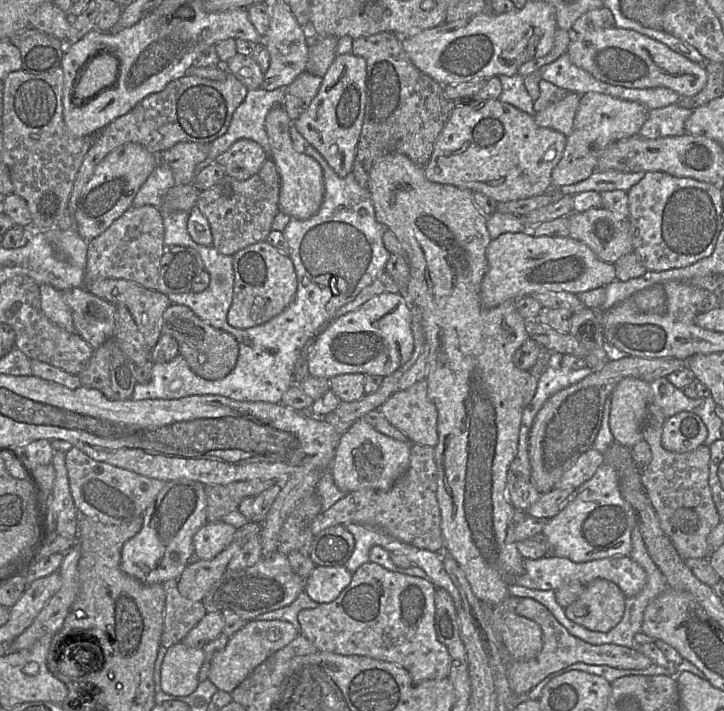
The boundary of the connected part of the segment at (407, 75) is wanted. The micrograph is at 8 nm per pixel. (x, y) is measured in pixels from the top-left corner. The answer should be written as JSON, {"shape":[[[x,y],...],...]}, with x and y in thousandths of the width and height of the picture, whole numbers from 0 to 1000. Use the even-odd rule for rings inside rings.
{"shape":[[[541,45],[488,55],[485,75],[506,86],[506,143],[486,243],[504,266],[515,232],[535,217],[557,217],[573,231],[587,233],[626,153],[626,142],[613,132],[613,121],[568,87],[554,56]]]}

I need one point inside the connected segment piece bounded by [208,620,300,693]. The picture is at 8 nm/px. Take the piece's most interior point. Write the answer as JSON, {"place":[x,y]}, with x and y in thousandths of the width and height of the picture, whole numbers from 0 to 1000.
{"place":[345,909]}

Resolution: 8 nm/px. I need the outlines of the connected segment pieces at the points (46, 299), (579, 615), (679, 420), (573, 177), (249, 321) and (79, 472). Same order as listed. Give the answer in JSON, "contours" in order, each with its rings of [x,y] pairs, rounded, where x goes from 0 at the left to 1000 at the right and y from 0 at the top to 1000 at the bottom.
{"contours":[[[[65,399],[55,401],[54,406],[57,433],[65,447],[86,463],[105,468],[99,440],[87,421],[84,409]]],[[[837,814],[807,823],[801,838],[780,855],[782,866],[814,886],[840,889],[860,869],[865,840],[858,828]]],[[[942,578],[920,591],[914,626],[927,636],[953,636],[972,624],[977,610],[977,602],[963,582]]],[[[812,129],[802,134],[790,187],[783,193],[778,219],[761,245],[762,264],[771,266],[814,250],[823,241],[827,224],[844,203],[883,190],[896,156],[881,143],[858,141],[830,131]]],[[[366,339],[343,345],[322,359],[323,408],[315,454],[341,463],[367,454],[396,433],[407,419],[410,391],[399,360]]],[[[104,627],[91,636],[90,653],[97,692],[110,726],[144,737],[164,738],[196,726],[229,679],[133,648]]]]}

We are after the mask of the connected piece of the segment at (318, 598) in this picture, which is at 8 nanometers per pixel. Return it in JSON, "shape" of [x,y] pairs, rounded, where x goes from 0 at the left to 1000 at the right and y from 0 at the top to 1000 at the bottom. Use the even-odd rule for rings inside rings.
{"shape":[[[478,796],[434,799],[423,816],[421,833],[441,850],[464,844],[486,817],[488,807]]]}

